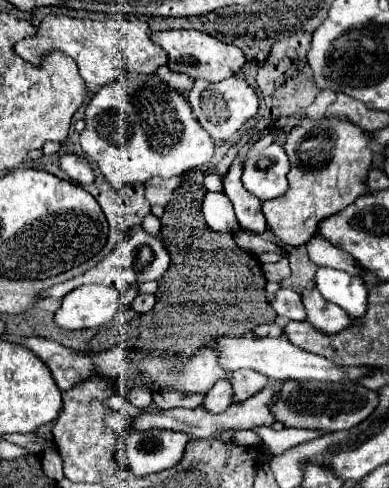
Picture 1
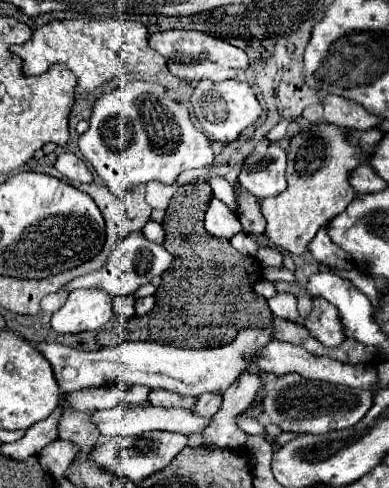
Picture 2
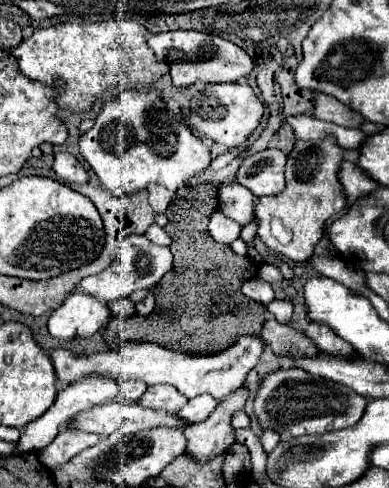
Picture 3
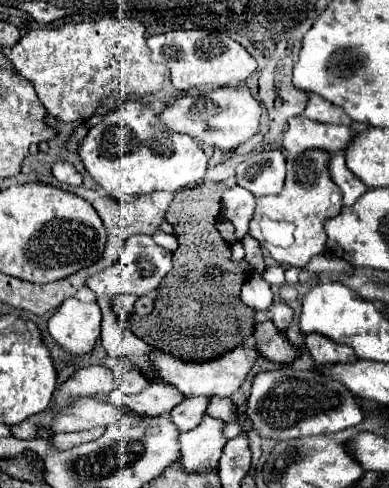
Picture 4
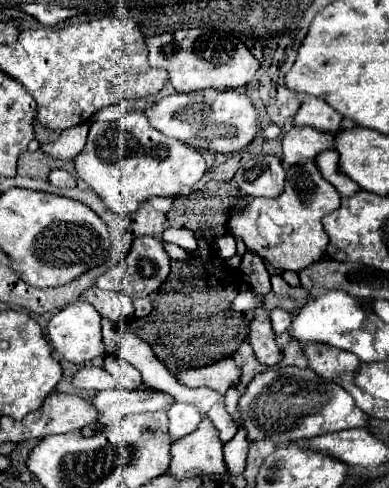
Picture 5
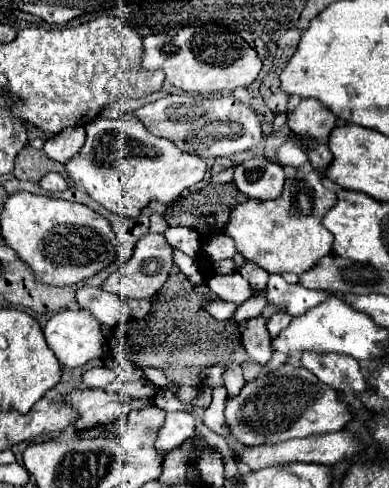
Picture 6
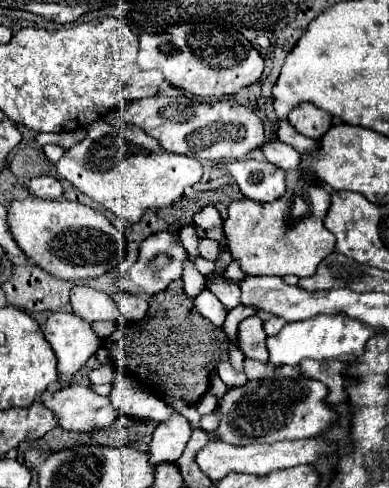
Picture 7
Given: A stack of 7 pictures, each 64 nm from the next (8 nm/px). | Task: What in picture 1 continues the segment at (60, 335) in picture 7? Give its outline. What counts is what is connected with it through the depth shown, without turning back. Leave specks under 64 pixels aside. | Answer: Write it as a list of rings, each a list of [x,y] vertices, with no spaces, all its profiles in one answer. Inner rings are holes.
[[[84,284],[64,296],[56,324],[66,330],[108,324],[120,312],[120,292],[106,284]]]

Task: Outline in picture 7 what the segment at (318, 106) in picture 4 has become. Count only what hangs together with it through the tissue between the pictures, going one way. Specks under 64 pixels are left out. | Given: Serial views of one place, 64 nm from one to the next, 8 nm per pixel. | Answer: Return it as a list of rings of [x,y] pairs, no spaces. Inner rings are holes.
[[[312,102],[298,104],[288,114],[290,126],[294,126],[296,132],[320,140],[332,126],[332,116],[320,108],[316,108]]]

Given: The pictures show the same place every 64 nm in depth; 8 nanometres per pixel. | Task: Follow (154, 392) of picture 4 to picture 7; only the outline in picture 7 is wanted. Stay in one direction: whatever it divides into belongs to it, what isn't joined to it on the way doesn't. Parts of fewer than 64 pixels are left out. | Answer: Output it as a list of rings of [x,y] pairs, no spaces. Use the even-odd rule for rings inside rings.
[[[82,386],[58,390],[52,400],[44,402],[44,406],[56,414],[64,430],[72,432],[110,428],[116,420],[116,408],[110,404],[110,398]]]

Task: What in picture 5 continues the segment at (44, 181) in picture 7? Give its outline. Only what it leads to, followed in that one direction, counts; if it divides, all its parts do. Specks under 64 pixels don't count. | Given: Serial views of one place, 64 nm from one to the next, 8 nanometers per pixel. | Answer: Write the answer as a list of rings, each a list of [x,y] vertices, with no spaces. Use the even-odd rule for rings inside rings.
[[[62,168],[52,170],[50,176],[48,176],[48,180],[50,180],[52,184],[56,184],[56,186],[68,186],[68,188],[76,186],[76,176],[70,174],[68,170],[62,170]]]

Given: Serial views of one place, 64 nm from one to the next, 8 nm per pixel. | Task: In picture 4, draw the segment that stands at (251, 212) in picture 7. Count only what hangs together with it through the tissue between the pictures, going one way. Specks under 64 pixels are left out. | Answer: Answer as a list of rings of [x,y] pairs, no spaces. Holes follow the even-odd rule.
[[[312,148],[286,160],[286,184],[276,196],[256,198],[256,212],[250,222],[250,234],[272,254],[280,264],[302,268],[312,256],[324,252],[326,232],[324,222],[342,210],[342,192],[336,188],[328,164],[332,152]]]

